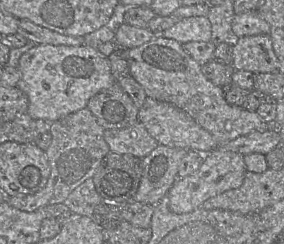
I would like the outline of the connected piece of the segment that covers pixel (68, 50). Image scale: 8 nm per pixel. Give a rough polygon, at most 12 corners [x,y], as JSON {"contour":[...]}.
{"contour":[[36,45],[17,87],[58,121],[116,83],[93,45]]}

